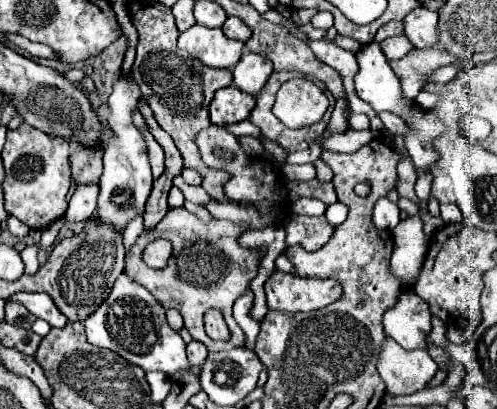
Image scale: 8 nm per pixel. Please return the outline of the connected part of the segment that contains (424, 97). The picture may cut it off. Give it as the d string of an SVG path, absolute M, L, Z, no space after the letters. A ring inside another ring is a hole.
M422 91L414 99L414 103L418 108L427 109L434 107L439 98L440 96L437 94Z

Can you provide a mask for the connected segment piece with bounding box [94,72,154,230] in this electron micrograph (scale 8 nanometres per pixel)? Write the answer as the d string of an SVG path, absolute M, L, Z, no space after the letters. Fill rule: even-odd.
M120 74L120 78L114 84L114 90L108 98L110 106L110 130L114 132L112 138L106 142L106 152L104 152L104 174L100 176L100 200L98 200L98 210L94 214L96 220L104 224L114 224L124 230L128 220L132 216L144 212L144 204L150 196L152 190L152 172L148 164L148 148L146 140L140 134L140 130L134 126L134 110L138 110L138 102L142 98L142 92L130 74Z

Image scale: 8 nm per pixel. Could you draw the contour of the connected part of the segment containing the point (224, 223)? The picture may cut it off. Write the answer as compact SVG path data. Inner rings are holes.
M184 206L170 208L168 214L154 228L144 230L138 236L138 240L130 248L130 254L126 256L124 272L128 274L128 278L148 288L164 308L178 308L178 312L184 318L184 328L190 332L194 340L202 342L208 348L208 352L238 348L244 344L244 332L232 316L232 306L242 294L248 292L250 282L256 278L260 268L260 250L258 248L250 250L238 244L238 238L246 230L250 230L250 226L236 224L230 220L212 218L210 222L202 222L196 214L188 212ZM156 238L166 238L172 244L172 256L168 258L168 264L160 270L148 268L142 262L144 246ZM210 308L222 310L226 314L226 324L232 332L230 342L214 342L206 336L202 316Z

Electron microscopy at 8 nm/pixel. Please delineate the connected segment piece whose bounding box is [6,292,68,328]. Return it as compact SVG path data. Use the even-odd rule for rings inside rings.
M16 292L10 298L6 298L6 302L18 302L24 308L28 308L36 318L46 320L50 326L54 328L64 328L64 324L68 322L64 318L64 314L56 308L56 304L52 304L50 296L44 294L32 294L32 292Z

